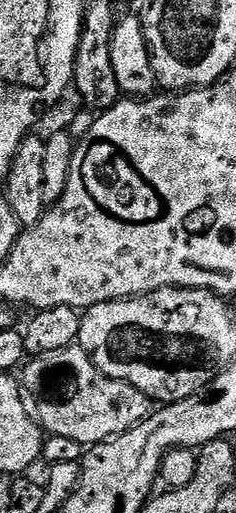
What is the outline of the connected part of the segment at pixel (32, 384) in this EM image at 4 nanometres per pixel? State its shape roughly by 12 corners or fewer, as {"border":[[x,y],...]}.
{"border":[[79,344],[36,355],[23,390],[46,435],[84,448],[134,430],[153,399]]}

